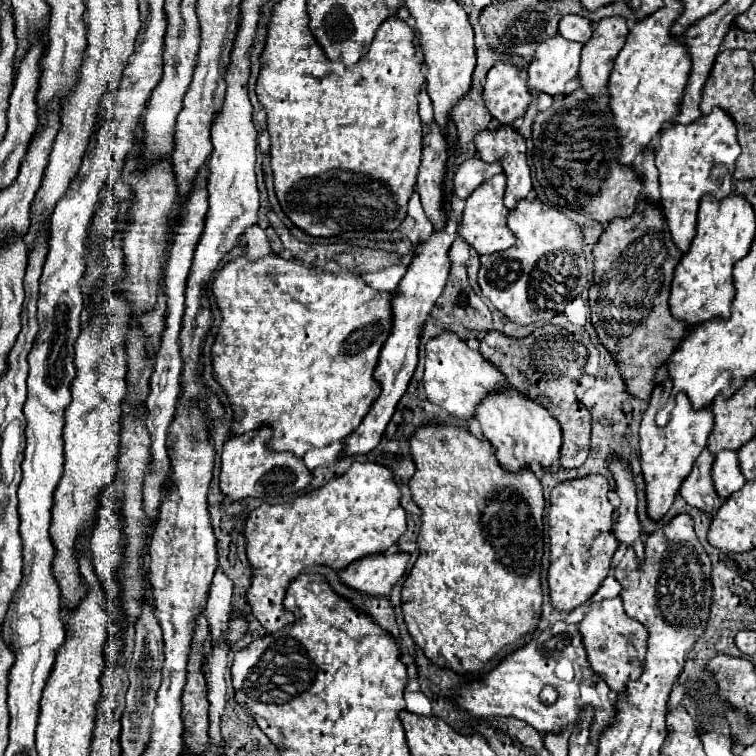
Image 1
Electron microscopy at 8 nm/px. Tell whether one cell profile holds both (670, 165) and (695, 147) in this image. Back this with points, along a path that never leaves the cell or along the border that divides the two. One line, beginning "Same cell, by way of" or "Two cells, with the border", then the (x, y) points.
Same cell, by way of (682, 152)

